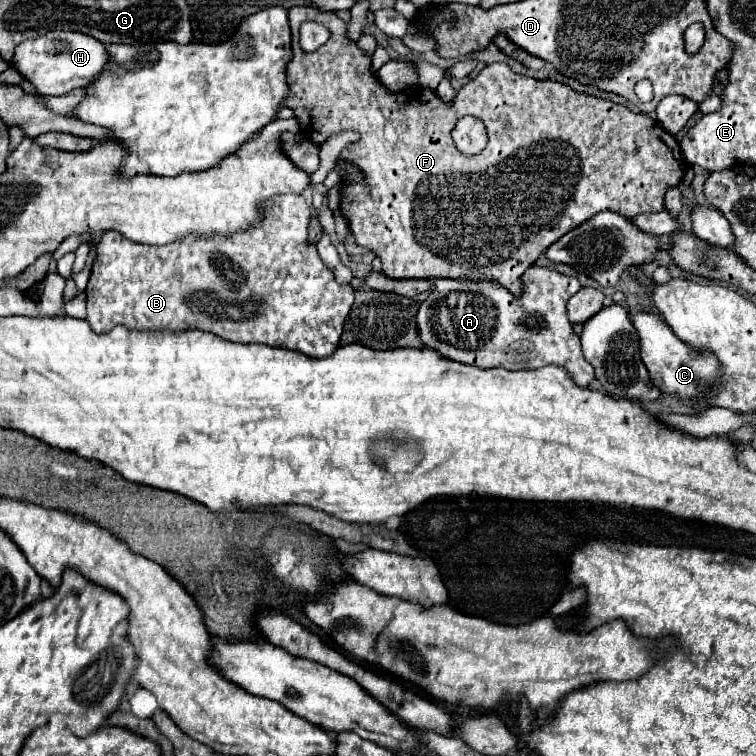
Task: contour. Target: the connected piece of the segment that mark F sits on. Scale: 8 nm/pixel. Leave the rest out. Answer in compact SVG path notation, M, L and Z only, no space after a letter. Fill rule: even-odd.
M292 6L288 10L288 20L290 20L290 28L292 28L292 62L288 64L286 80L288 80L288 86L290 86L292 94L286 98L284 106L290 106L294 110L296 118L300 122L302 134L308 140L312 140L314 144L324 144L324 140L328 136L340 134L344 130L354 130L354 132L360 134L360 140L348 144L342 150L340 158L356 164L362 170L362 174L366 178L366 186L346 184L344 192L342 192L342 206L340 208L342 208L342 214L350 222L350 230L354 234L356 244L374 250L376 256L382 260L382 272L386 276L390 276L390 278L424 278L424 280L430 280L430 278L454 278L456 280L456 278L460 278L460 280L472 280L472 282L494 280L494 282L506 286L516 296L520 296L522 294L520 276L524 274L524 270L528 266L532 266L536 262L536 258L540 254L544 254L546 248L552 246L566 232L570 232L572 228L580 226L582 222L586 222L588 218L592 218L594 214L598 214L602 210L614 210L614 212L620 212L622 216L628 216L628 218L634 218L636 214L658 212L658 210L664 208L664 194L666 194L666 190L670 186L680 184L680 180L684 176L686 164L684 164L678 140L670 132L666 132L658 120L654 120L654 118L650 118L646 114L636 114L636 112L628 110L622 104L614 104L614 102L608 102L608 100L602 100L602 98L596 98L596 96L574 92L572 88L568 88L568 86L564 86L560 82L534 80L530 76L516 74L508 64L488 64L488 66L484 66L480 70L480 74L474 80L470 80L454 96L452 102L444 102L444 100L440 100L436 96L434 90L420 88L420 86L418 86L418 92L414 88L406 88L406 90L394 92L394 90L386 88L380 82L380 78L376 76L376 70L372 68L372 56L366 54L364 50L360 50L358 44L348 38L346 22L340 20L336 16L336 12L324 12L324 10L318 10L314 6ZM304 20L320 22L320 24L324 24L330 30L330 40L324 46L320 46L318 50L314 50L314 52L304 52L302 46L300 46L300 24ZM466 114L480 118L486 124L486 130L488 130L488 146L480 154L476 154L472 158L464 156L454 146L452 136L450 136L454 124L462 116L466 116Z

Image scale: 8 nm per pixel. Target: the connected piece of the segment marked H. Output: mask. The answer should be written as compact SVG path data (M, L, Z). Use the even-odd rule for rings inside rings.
M52 30L36 40L16 46L14 68L46 96L64 96L76 88L90 86L110 64L110 54L100 40L74 30Z

